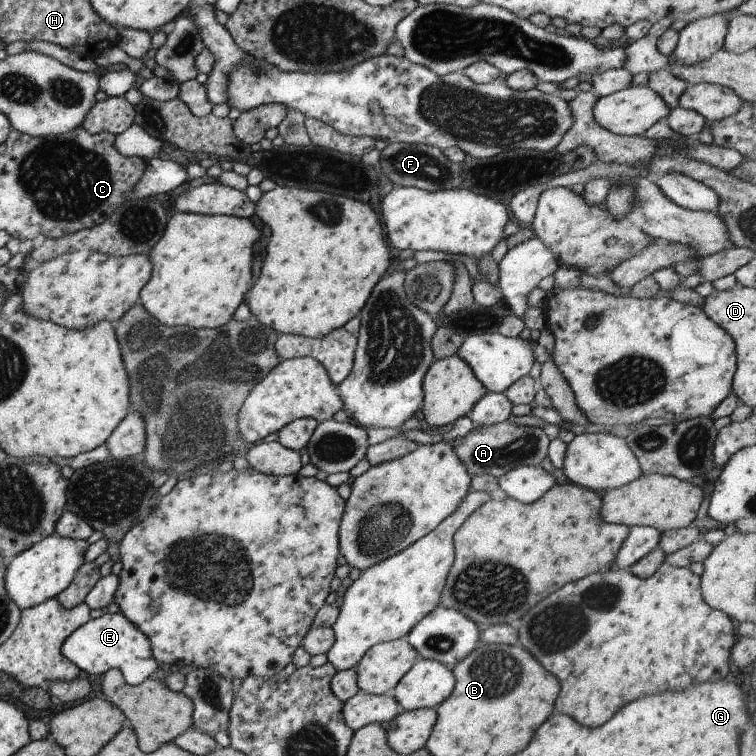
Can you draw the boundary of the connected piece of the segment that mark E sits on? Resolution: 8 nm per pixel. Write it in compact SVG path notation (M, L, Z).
M107 613L97 619L89 619L76 628L60 648L65 659L70 660L81 674L102 676L106 670L117 669L128 685L141 684L147 677L160 675L163 671L153 658L150 640L121 613Z

